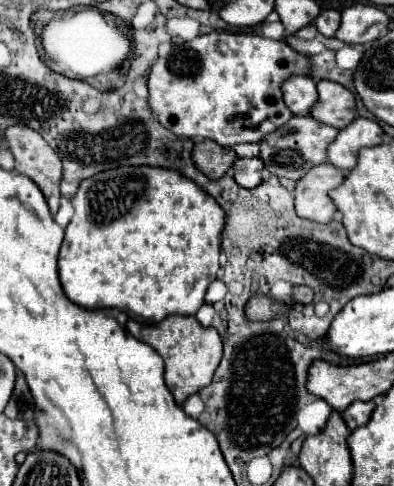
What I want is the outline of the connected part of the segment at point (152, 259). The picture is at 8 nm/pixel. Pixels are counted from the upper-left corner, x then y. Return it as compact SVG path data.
M120 166L116 170L106 170L104 174L96 174L88 180L84 180L72 198L74 206L74 218L66 226L66 236L58 254L58 278L64 288L64 294L70 302L74 302L80 308L86 310L98 310L98 308L118 308L122 312L132 312L136 316L142 316L152 322L160 322L162 318L170 314L182 314L182 316L194 316L198 308L204 304L204 294L210 282L218 278L218 256L220 256L220 230L224 226L224 210L216 206L216 200L204 194L196 184L184 182L184 178L174 170L156 170L150 166Z

